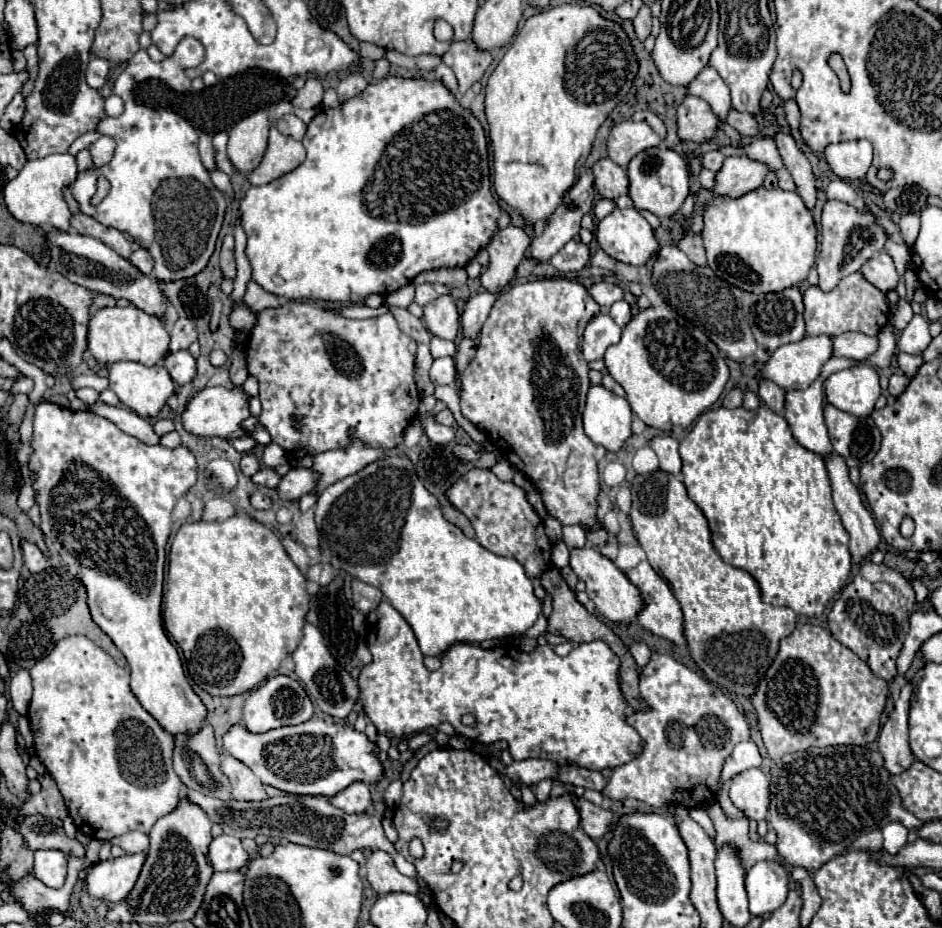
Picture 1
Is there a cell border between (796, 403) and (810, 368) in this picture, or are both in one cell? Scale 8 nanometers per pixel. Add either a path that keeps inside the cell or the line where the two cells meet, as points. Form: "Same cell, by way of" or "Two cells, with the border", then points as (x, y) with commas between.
Two cells, with the border (785, 392), (787, 392), (788, 390), (807, 389), (807, 387), (811, 385), (813, 381), (818, 379), (824, 364), (833, 356)

